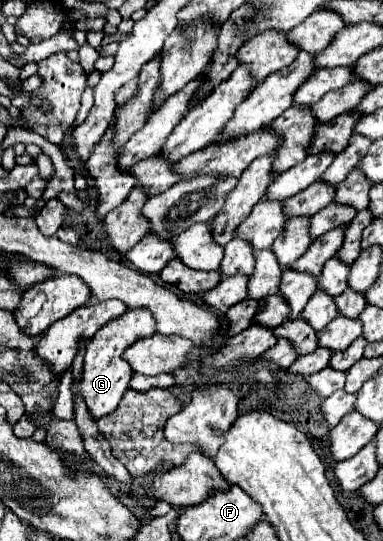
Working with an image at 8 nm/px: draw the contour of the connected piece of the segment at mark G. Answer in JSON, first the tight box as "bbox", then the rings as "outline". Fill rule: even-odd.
{"bbox":[71,309,155,421],"outline":[[[135,309],[135,311],[127,311],[123,317],[117,317],[115,321],[109,321],[103,329],[99,329],[99,333],[89,341],[89,345],[85,347],[85,357],[83,357],[83,371],[81,371],[81,379],[79,383],[75,383],[71,387],[73,397],[81,397],[83,403],[87,405],[89,415],[97,421],[109,413],[113,413],[123,397],[123,393],[129,387],[131,381],[131,367],[123,365],[121,353],[135,343],[141,337],[149,337],[153,335],[155,329],[155,321],[149,315],[147,309]]]}

